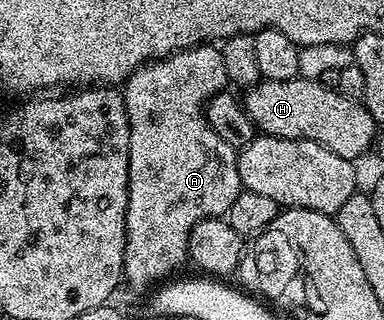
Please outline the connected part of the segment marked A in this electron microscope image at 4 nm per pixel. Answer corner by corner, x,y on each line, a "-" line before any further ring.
212,42
182,48
173,56
143,64
123,81
124,105
130,126
123,279
132,288
151,289
176,274
171,272
178,271
188,260
190,230
203,220
227,217
230,206
234,206
234,198
238,198
242,190
238,178
237,149
222,142
222,138
210,130
210,122
206,122
204,117
204,105
209,98
228,87
222,54

